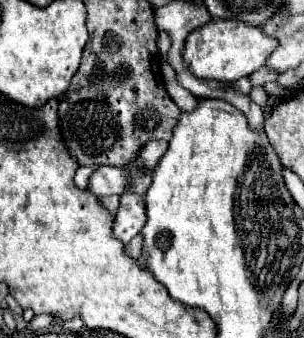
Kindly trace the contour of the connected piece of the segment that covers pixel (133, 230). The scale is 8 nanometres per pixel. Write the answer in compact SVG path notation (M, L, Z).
M124 194L120 198L120 206L114 214L114 234L116 240L128 244L144 226L146 222L146 210L144 210L144 196Z

